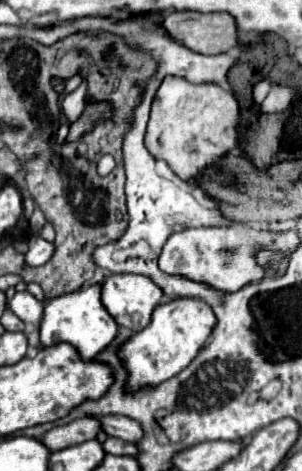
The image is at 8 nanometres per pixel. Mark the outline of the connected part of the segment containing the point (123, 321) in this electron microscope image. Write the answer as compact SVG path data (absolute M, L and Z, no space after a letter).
M112 274L102 280L102 302L118 326L140 332L152 320L154 308L162 300L162 288L148 276Z

